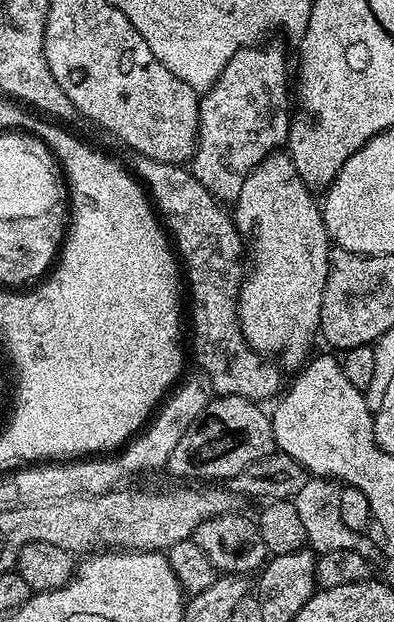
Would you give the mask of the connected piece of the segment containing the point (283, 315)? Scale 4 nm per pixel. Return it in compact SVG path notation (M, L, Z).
M274 153L256 167L254 171L249 174L247 181L243 181L243 189L239 189L239 197L235 200L235 222L237 230L241 232L242 236L248 237L251 240L251 266L248 268L245 280L241 282L241 292L237 298L237 316L241 322L241 332L246 341L260 353L266 357L272 357L279 361L282 368L294 367L300 368L302 364L310 358L311 352L309 350L313 347L313 335L318 334L321 326L321 302L323 301L323 293L327 285L327 269L329 268L329 253L331 250L331 240L327 229L325 228L325 219L321 216L321 207L313 200L314 192L308 185L306 185L299 173L295 169L295 165L289 160L288 154Z

